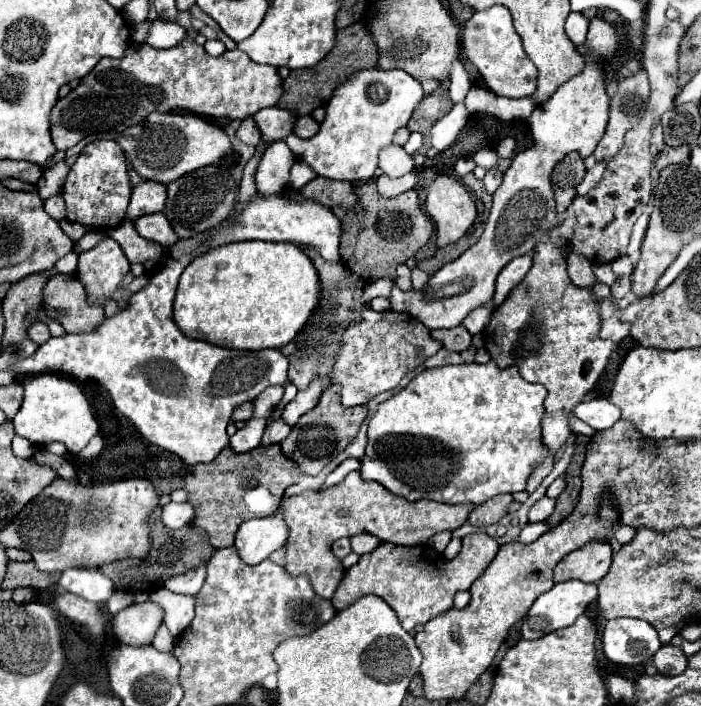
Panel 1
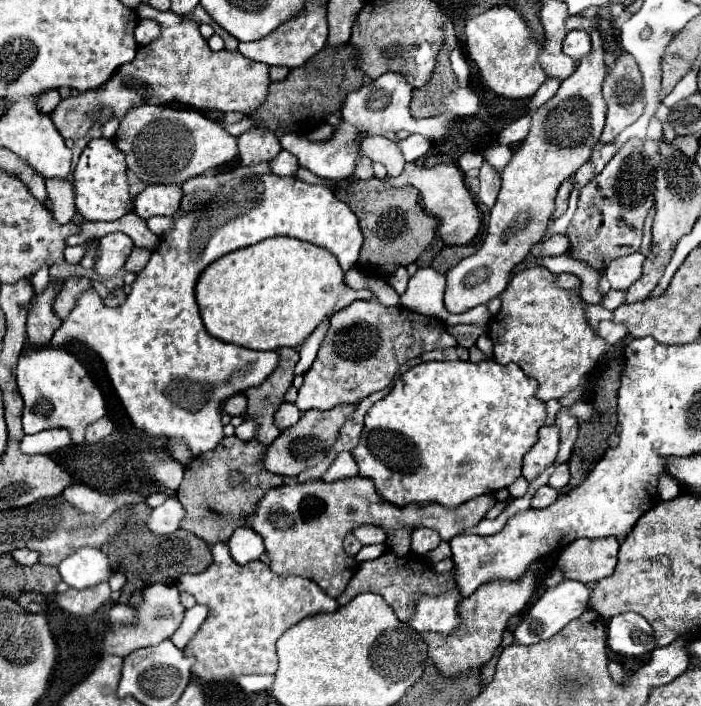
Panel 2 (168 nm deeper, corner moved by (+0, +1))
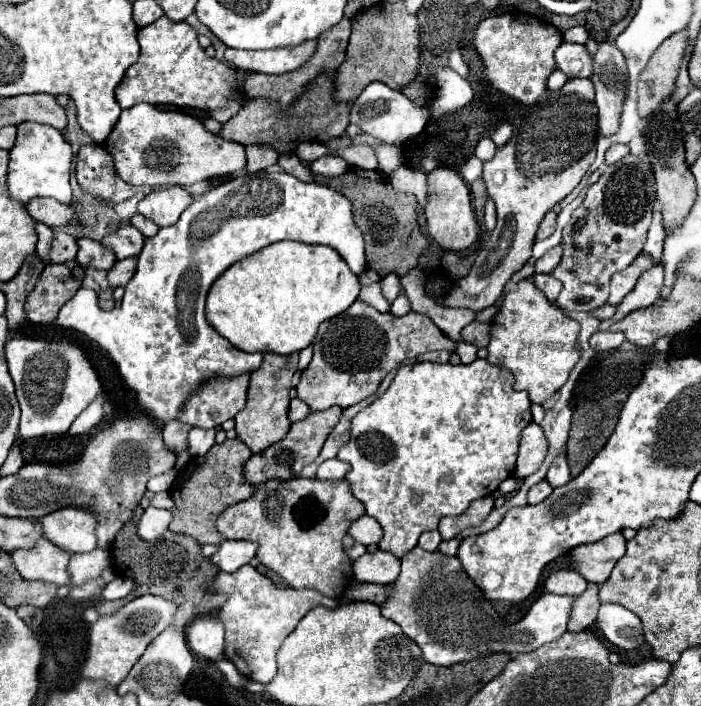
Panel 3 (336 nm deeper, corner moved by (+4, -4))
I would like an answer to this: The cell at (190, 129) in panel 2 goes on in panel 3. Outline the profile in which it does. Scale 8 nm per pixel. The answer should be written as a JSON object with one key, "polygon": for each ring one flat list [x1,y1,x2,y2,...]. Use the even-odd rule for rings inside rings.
{"polygon":[[139,103,121,111,113,133,105,141,105,149,113,155,117,175,137,187,185,187,245,169,245,151,241,143,213,135,201,121,187,113,163,111,149,103]]}

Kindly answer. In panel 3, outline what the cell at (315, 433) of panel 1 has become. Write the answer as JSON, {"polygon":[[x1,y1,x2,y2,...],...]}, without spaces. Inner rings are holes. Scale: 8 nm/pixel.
{"polygon":[[331,407,327,411,311,411,303,421,293,423,289,433,285,435,285,439,277,441,275,445,271,445,269,449,265,449,263,453,253,455,247,463,245,463,245,477,253,483,253,485,261,485,269,479,293,479,301,473,301,469,309,463,315,461,315,457,319,455,327,435,331,433,331,429,337,425,339,417,341,417,341,407]]}

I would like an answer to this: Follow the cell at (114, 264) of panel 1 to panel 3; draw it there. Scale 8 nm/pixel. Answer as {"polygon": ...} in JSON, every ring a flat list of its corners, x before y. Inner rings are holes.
{"polygon":[[123,225,117,233,111,233,111,235,103,237,101,243,115,253,117,261,121,261,125,257,139,255,141,249,143,249,145,237,133,225]]}

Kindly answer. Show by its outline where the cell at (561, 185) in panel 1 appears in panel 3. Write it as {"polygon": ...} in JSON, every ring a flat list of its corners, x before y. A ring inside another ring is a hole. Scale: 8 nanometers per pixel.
{"polygon":[[551,211,549,215,545,215,545,219,543,219,541,225,539,225,537,239,545,239,545,237,549,237,549,235,553,233,553,229,555,229,555,221,557,221,557,213,555,213,555,211]]}

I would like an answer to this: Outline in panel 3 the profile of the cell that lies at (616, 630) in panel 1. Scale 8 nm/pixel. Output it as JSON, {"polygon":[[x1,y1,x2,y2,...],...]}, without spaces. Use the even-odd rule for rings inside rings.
{"polygon":[[613,603,601,605,597,623,603,635,607,637,607,641,623,651,637,649,639,645,645,643,641,619,621,605,613,605]]}

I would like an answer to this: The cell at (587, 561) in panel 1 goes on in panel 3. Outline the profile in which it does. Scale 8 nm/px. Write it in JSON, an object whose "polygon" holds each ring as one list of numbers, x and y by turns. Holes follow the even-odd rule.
{"polygon":[[613,533,597,543,581,545,571,551,571,569,581,573,591,583,605,583,615,563,625,555,625,539]]}

